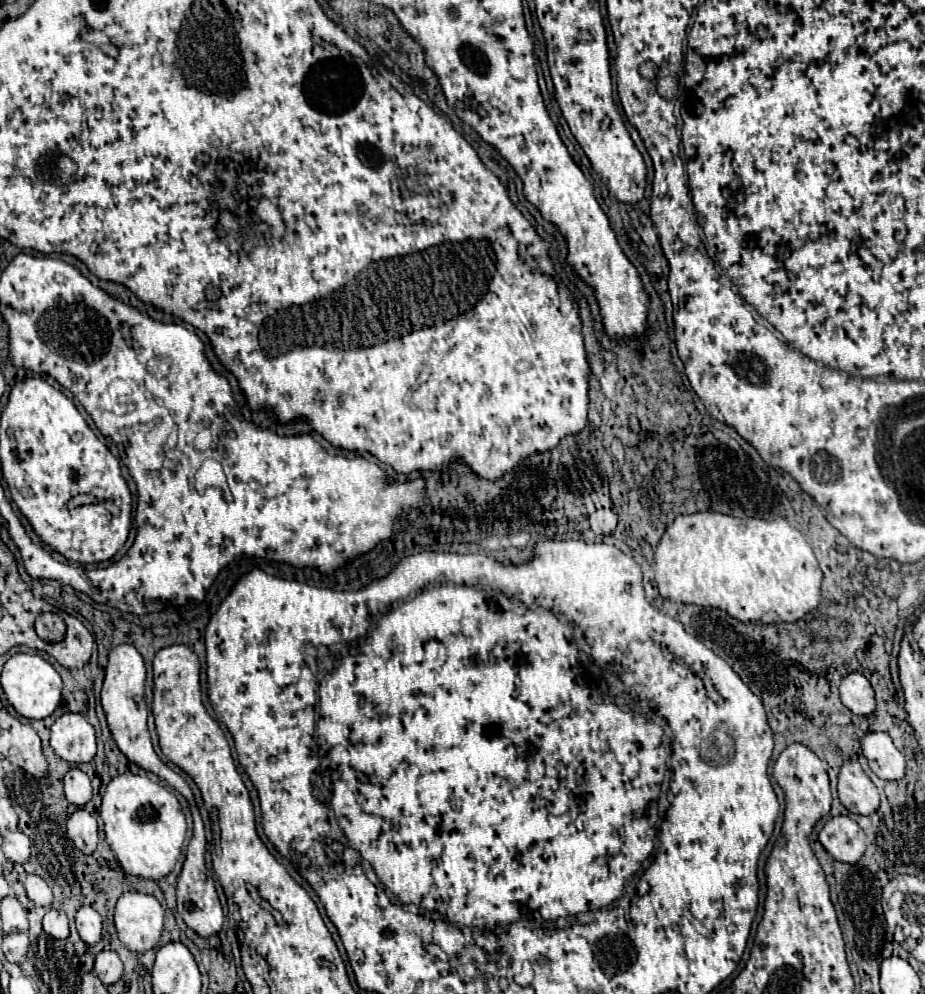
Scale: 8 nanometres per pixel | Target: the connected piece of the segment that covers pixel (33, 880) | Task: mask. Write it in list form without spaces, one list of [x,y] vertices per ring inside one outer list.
[[[35,874],[27,876],[25,880],[25,890],[27,890],[27,896],[29,900],[35,904],[35,906],[43,906],[43,908],[49,908],[51,902],[53,902],[53,894],[49,890],[49,886]]]

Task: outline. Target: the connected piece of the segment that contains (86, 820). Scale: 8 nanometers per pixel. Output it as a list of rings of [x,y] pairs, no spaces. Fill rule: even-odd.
[[[81,808],[69,816],[67,834],[83,854],[91,854],[97,848],[97,820]]]

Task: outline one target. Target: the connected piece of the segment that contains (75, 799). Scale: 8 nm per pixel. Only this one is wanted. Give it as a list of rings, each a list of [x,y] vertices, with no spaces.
[[[71,768],[65,774],[65,798],[75,806],[85,806],[91,800],[91,780],[79,768]]]

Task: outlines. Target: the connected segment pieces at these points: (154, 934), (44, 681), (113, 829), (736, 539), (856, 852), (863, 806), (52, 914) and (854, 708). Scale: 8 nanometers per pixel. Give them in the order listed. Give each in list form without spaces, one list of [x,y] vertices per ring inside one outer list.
[[[125,892],[117,900],[115,930],[125,948],[135,954],[153,950],[161,938],[163,908],[155,896]]]
[[[37,654],[11,656],[3,666],[1,686],[3,686],[3,692],[9,700],[9,704],[15,708],[15,712],[29,718],[29,720],[43,720],[43,718],[51,716],[61,700],[61,676],[59,676],[59,672]]]
[[[121,774],[109,782],[103,794],[101,818],[105,824],[105,840],[127,874],[161,880],[175,868],[181,856],[187,824],[173,792],[149,778]]]
[[[697,512],[677,516],[665,530],[655,550],[655,580],[659,584],[659,594],[667,600],[719,608],[745,624],[779,624],[797,622],[817,608],[821,600],[823,572],[807,538],[783,518],[767,522],[761,518],[733,518],[717,512]]]
[[[849,816],[831,818],[823,826],[819,842],[835,860],[847,864],[855,864],[865,852],[865,832]]]
[[[857,760],[843,764],[839,772],[839,800],[853,814],[873,814],[879,808],[879,792]]]
[[[49,908],[43,916],[43,930],[45,930],[45,934],[49,934],[53,938],[63,938],[65,940],[69,936],[67,914],[63,910]]]
[[[847,674],[841,682],[841,702],[857,716],[869,716],[875,712],[875,692],[869,684],[869,680],[859,674]]]

